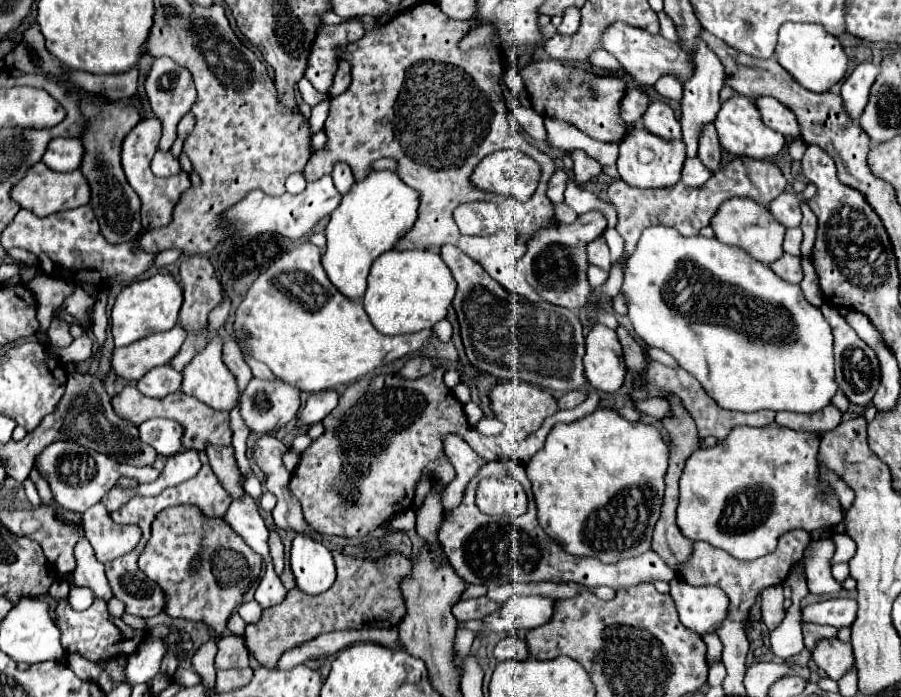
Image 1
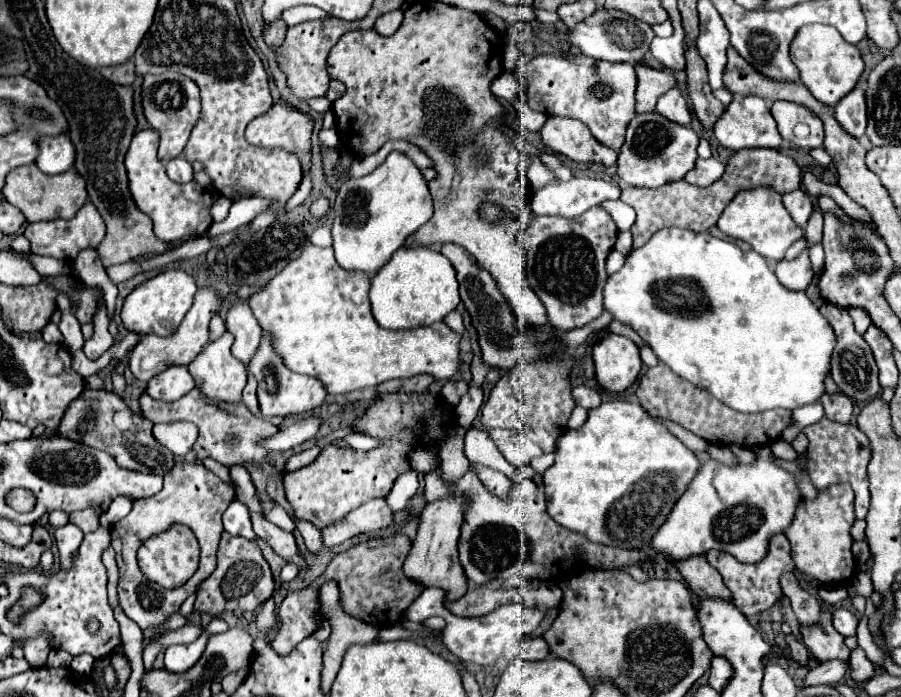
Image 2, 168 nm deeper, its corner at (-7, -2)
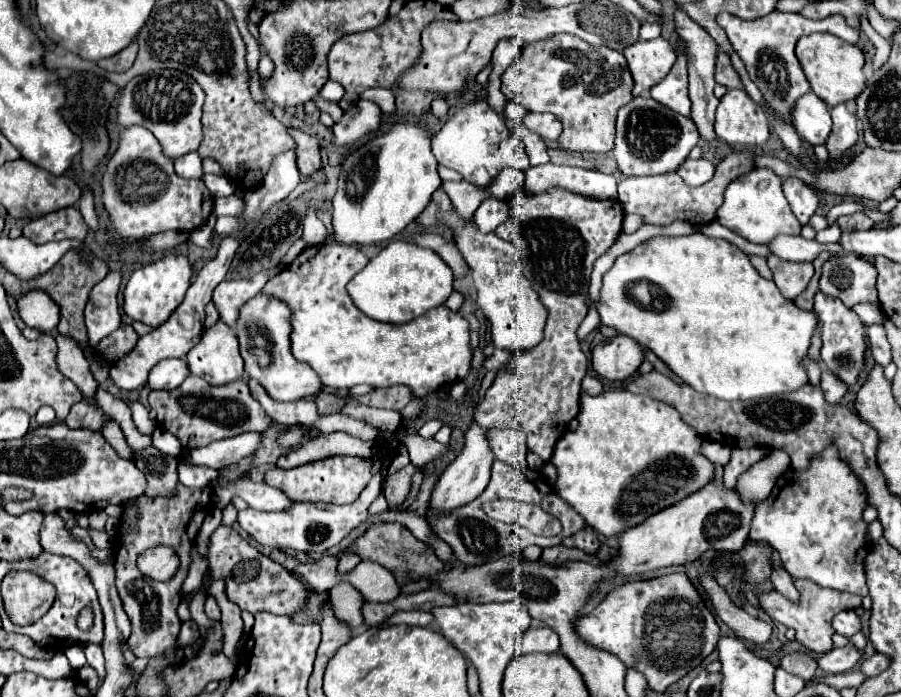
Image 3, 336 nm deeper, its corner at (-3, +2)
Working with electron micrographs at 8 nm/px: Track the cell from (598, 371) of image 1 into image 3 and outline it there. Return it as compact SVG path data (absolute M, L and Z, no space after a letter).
M618 334L592 352L592 368L608 380L626 380L644 362L642 346L630 336Z

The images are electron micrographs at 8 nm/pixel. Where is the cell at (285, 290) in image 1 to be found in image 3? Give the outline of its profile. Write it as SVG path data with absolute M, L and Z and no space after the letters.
M310 246L302 250L290 266L286 266L278 276L274 276L264 286L264 292L284 300L292 308L292 354L298 360L310 364L326 388L342 392L358 384L370 384L376 388L404 384L412 390L414 396L426 396L442 388L444 384L452 386L458 380L464 380L472 368L468 320L460 312L454 312L444 304L428 310L420 318L406 322L402 326L384 324L368 318L352 304L352 298L346 292L346 284L350 282L350 278L356 276L366 264L368 258L364 256L364 252L352 246Z

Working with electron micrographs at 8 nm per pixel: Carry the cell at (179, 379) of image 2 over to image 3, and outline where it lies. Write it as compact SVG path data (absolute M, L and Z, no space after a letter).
M172 358L172 360L162 360L158 362L148 376L148 386L152 390L170 390L178 388L184 378L190 374L186 360L182 358Z

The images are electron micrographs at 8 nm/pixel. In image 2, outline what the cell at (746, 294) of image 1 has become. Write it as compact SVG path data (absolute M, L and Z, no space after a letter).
M658 230L642 248L626 256L622 270L608 278L604 308L614 314L614 320L630 324L672 372L708 390L732 410L794 410L818 402L826 392L824 380L830 374L836 336L818 306L806 292L784 288L758 252L742 252L734 242L718 240L710 232Z

